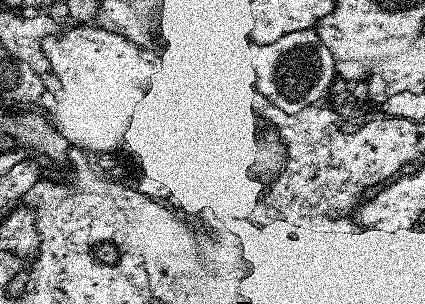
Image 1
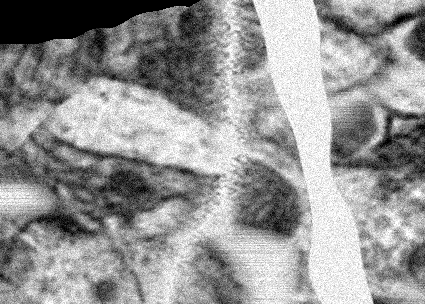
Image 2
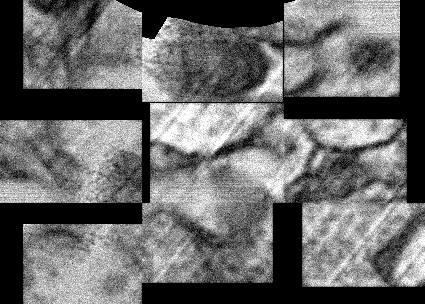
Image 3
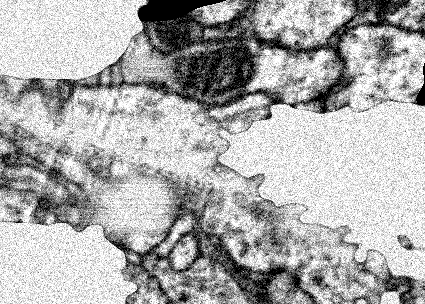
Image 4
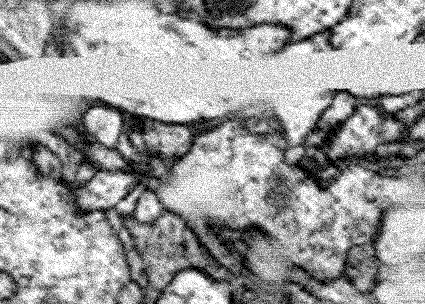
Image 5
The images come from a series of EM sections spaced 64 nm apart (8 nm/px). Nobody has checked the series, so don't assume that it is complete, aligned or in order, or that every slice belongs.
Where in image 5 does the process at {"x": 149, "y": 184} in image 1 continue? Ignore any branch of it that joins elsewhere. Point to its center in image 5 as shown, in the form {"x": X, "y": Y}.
{"x": 107, "y": 190}

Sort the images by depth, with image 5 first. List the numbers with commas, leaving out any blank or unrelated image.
5, 4, 3, 2, 1

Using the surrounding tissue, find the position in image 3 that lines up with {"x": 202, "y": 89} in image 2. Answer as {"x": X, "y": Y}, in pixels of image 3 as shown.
{"x": 193, "y": 79}

